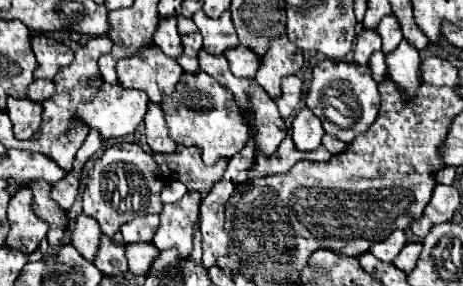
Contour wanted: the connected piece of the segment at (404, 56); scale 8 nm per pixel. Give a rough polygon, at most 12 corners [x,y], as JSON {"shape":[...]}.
{"shape":[[403,39],[385,55],[389,75],[407,95],[415,95],[419,51]]}

